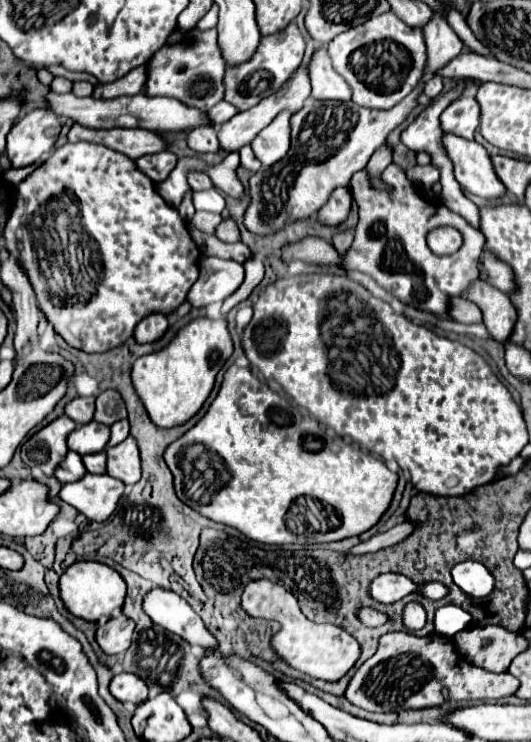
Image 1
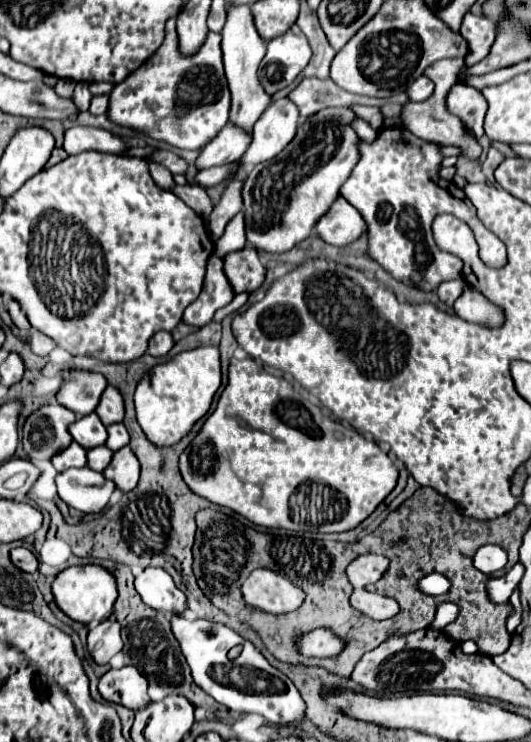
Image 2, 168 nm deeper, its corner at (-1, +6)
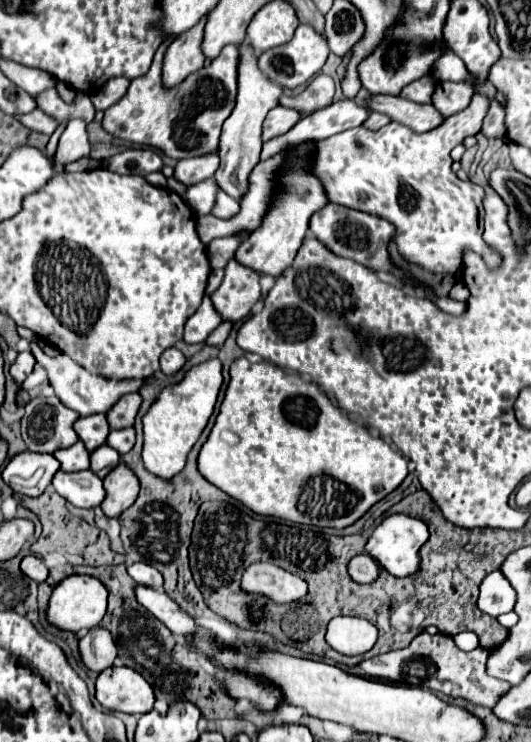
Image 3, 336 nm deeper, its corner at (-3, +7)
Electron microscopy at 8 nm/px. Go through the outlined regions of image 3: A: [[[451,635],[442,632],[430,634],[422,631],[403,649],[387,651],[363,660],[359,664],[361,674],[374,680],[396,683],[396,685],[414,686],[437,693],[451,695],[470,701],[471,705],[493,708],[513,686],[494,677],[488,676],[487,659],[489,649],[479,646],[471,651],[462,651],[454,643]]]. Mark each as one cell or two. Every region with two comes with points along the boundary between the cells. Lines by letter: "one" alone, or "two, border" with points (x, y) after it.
A: one

